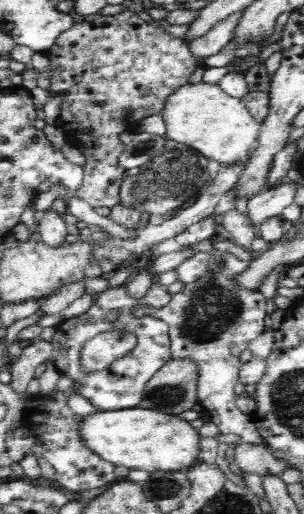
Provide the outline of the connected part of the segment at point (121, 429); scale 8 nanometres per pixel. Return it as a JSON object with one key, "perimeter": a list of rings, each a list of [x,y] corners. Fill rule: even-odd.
{"perimeter":[[[132,407],[117,411],[100,411],[79,418],[75,427],[79,445],[99,461],[129,470],[178,471],[196,463],[199,451],[199,434],[196,429],[178,416],[157,410]]]}

